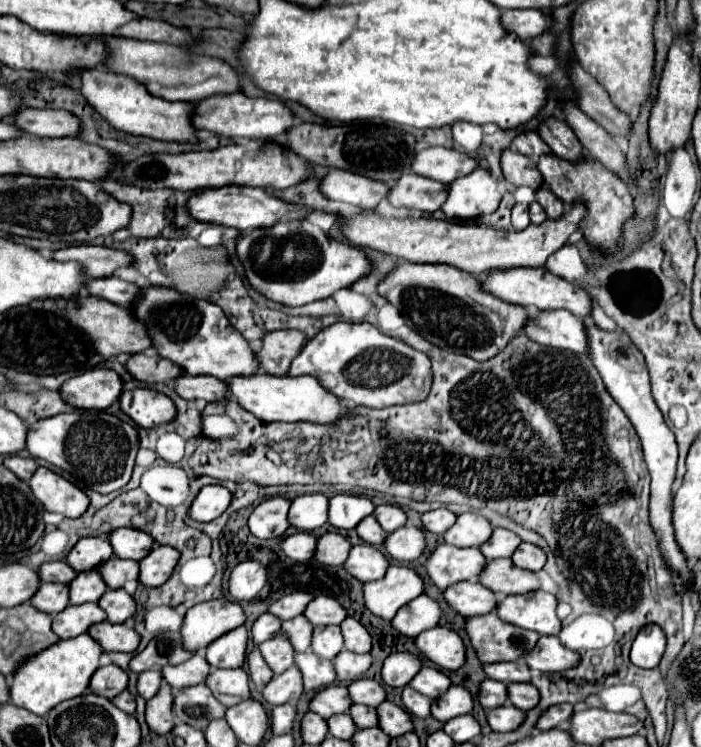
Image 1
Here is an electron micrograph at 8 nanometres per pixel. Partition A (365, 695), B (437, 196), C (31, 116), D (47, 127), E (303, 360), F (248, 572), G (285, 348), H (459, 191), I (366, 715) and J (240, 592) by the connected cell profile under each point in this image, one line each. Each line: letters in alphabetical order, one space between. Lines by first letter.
A
B
C D
E
F J
G
H
I

